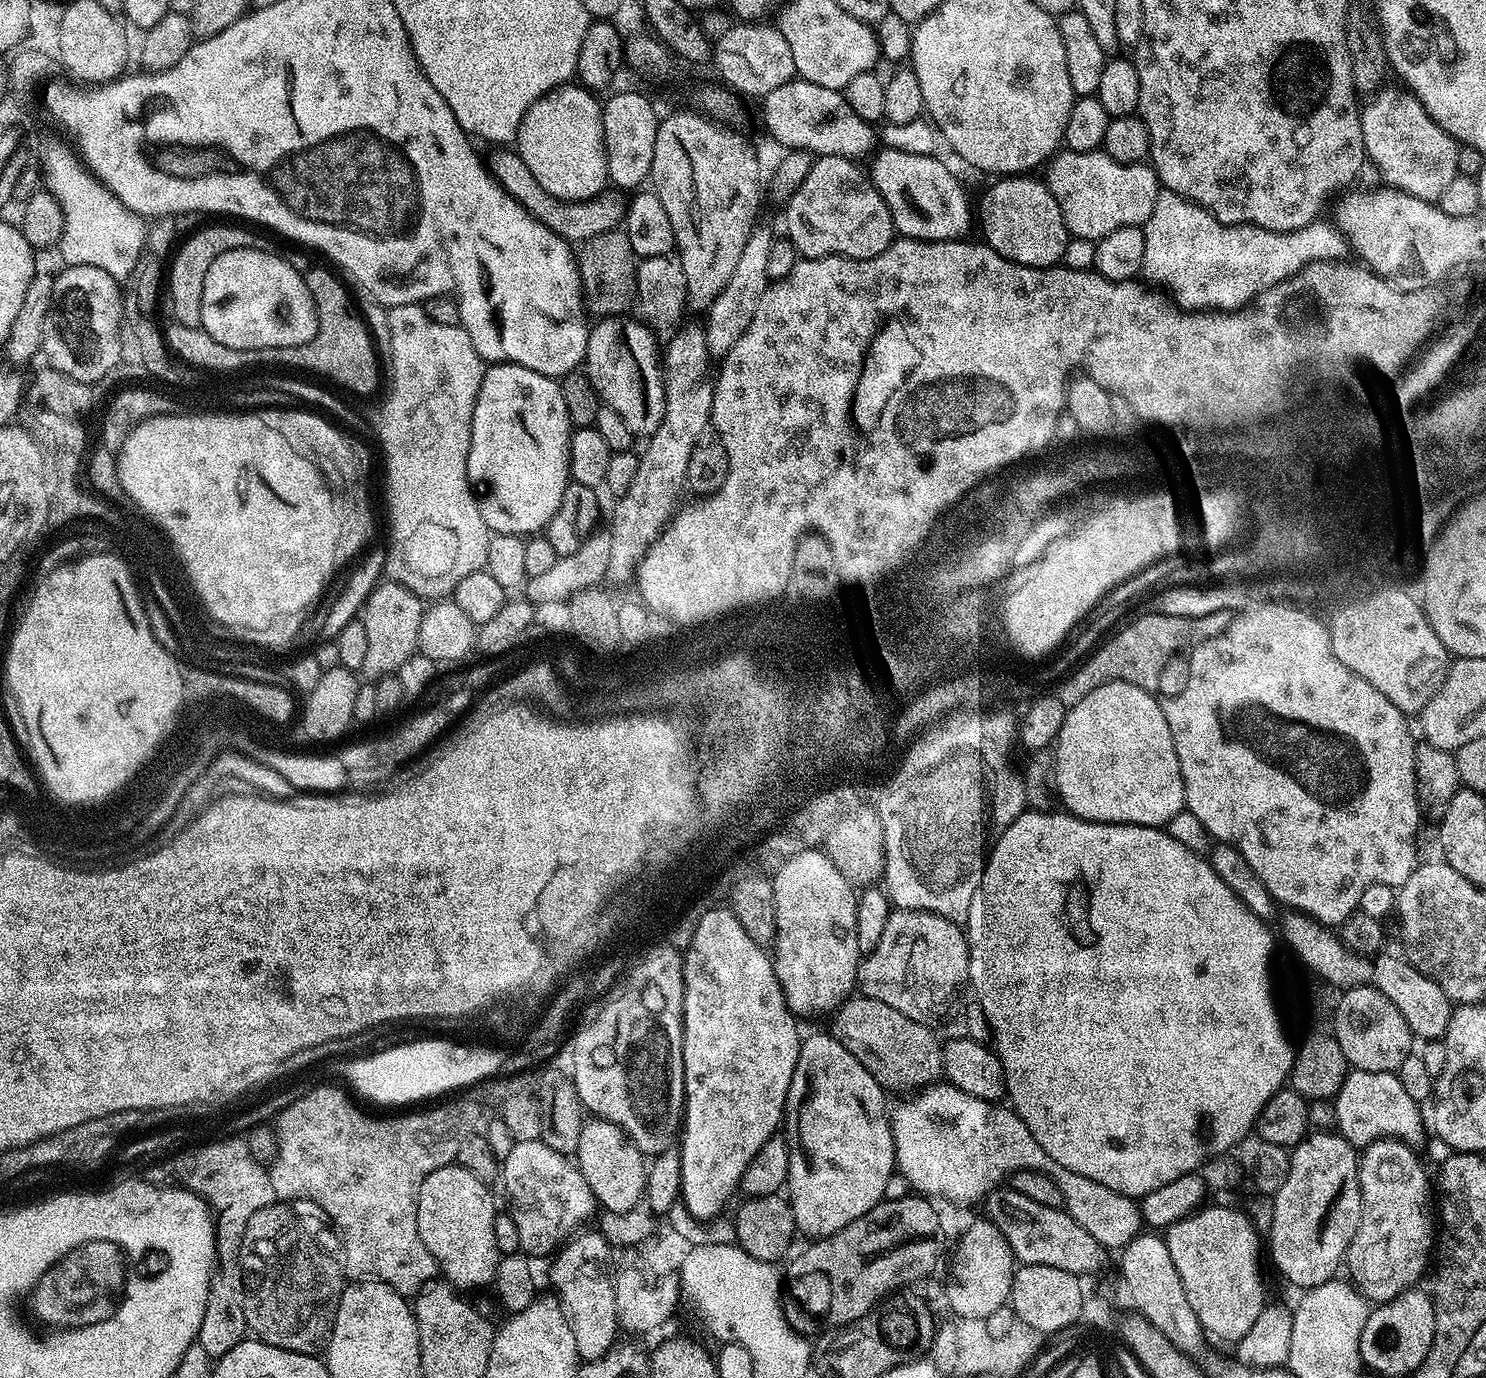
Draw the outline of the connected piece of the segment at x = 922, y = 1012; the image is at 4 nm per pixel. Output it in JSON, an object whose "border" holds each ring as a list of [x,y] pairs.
{"border":[[[908,908],[890,913],[878,946],[861,959],[856,972],[859,995],[886,1002],[907,1018],[925,1025],[942,1019],[960,987],[968,983],[965,929],[933,912],[911,912]]]}

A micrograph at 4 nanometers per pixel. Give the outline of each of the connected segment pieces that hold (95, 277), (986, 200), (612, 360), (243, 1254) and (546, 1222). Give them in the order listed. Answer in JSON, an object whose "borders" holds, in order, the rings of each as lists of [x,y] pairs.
{"borders":[[[[70,265],[60,270],[52,281],[52,305],[42,330],[43,355],[48,355],[51,367],[70,378],[84,384],[103,381],[103,376],[121,363],[119,324],[126,313],[121,285],[98,266]]],[[[1017,174],[993,179],[980,204],[978,200],[978,228],[984,231],[983,243],[1007,260],[1031,268],[1051,268],[1063,261],[1060,259],[1068,248],[1070,233],[1047,183],[1034,177],[1032,174]]],[[[605,316],[591,325],[583,371],[603,403],[616,411],[633,437],[647,438],[658,430],[664,413],[664,373],[658,339],[635,318]]],[[[277,1202],[266,1206],[262,1210],[258,1210],[250,1217],[249,1220],[244,1221],[242,1231],[244,1237],[240,1240],[240,1276],[244,1279],[244,1296],[239,1297],[240,1305],[244,1307],[244,1317],[248,1323],[251,1335],[258,1340],[264,1340],[270,1346],[278,1346],[282,1350],[290,1350],[298,1354],[306,1354],[307,1356],[320,1356],[321,1353],[327,1349],[328,1339],[332,1337],[332,1327],[334,1326],[334,1318],[338,1310],[338,1302],[340,1295],[344,1293],[346,1287],[346,1277],[342,1271],[341,1265],[336,1264],[303,1232],[302,1229],[296,1225],[296,1216],[291,1212],[289,1205],[284,1202]]],[[[516,1141],[516,1144],[506,1154],[499,1169],[499,1179],[504,1179],[504,1196],[508,1199],[506,1211],[510,1218],[514,1218],[514,1226],[518,1226],[518,1242],[520,1251],[529,1258],[536,1256],[551,1257],[592,1216],[592,1211],[597,1211],[598,1205],[586,1178],[582,1178],[579,1168],[569,1157],[550,1150],[542,1141],[530,1142]]]]}

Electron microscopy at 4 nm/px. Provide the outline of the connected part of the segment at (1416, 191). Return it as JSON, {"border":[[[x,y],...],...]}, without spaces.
{"border":[[[1384,86],[1363,101],[1360,110],[1362,138],[1367,159],[1380,171],[1385,185],[1400,192],[1408,192],[1414,198],[1429,202],[1439,201],[1442,190],[1454,182],[1458,174],[1458,141],[1422,106],[1422,102],[1407,88]]]}

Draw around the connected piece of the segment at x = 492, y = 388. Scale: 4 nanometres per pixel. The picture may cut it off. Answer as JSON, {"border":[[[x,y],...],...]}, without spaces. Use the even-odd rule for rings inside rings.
{"border":[[[489,363],[484,369],[482,386],[478,390],[478,398],[474,402],[472,415],[472,433],[470,434],[470,454],[468,455],[468,481],[472,483],[472,491],[476,494],[476,501],[480,507],[482,518],[486,522],[489,532],[495,534],[514,534],[527,537],[529,534],[540,534],[547,529],[550,518],[554,518],[554,510],[562,503],[562,494],[566,494],[566,486],[570,482],[568,474],[568,455],[570,454],[570,438],[574,429],[570,418],[566,414],[566,402],[562,399],[559,383],[551,376],[543,376],[534,370],[526,370],[526,366],[517,364]]]}

